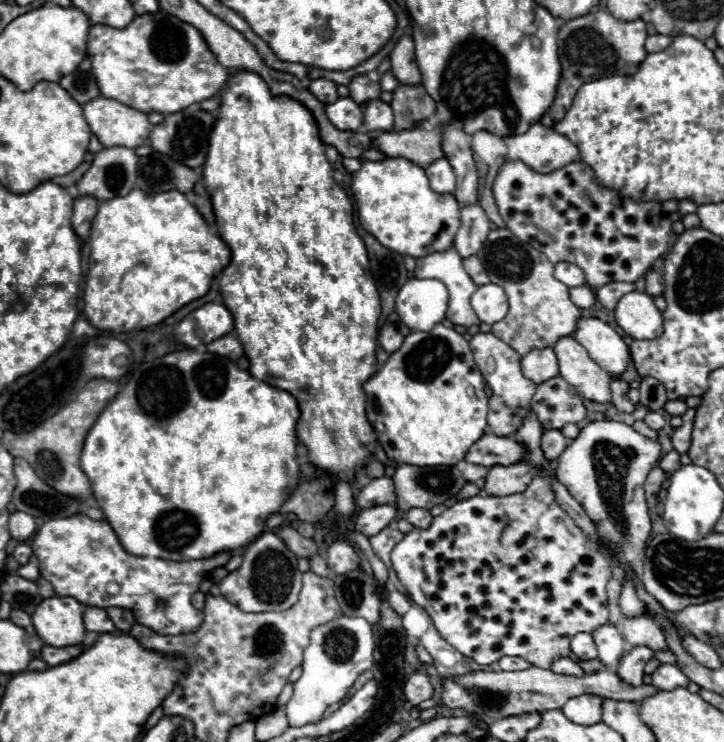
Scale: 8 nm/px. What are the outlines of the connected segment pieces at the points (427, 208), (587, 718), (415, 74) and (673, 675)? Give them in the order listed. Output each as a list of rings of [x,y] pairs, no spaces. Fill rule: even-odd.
[[[385,157],[381,161],[363,161],[361,169],[353,175],[351,191],[357,201],[359,221],[363,229],[367,229],[373,237],[377,237],[377,241],[387,249],[417,259],[435,251],[447,251],[453,245],[453,237],[459,229],[459,205],[455,197],[433,193],[425,171],[419,165],[413,165],[409,159]]]
[[[581,695],[581,697],[573,697],[563,705],[563,713],[579,723],[579,725],[595,725],[601,721],[601,705],[603,705],[603,697],[597,695]]]
[[[403,35],[389,57],[391,57],[391,71],[399,83],[407,85],[421,83],[421,73],[415,63],[415,45],[411,35]]]
[[[659,665],[659,669],[651,675],[651,685],[661,691],[671,691],[675,687],[687,687],[689,679],[677,665]]]

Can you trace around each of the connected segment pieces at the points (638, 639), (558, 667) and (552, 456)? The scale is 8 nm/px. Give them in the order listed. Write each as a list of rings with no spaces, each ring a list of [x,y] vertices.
[[[649,615],[625,619],[625,635],[633,647],[635,645],[649,645],[649,649],[653,649],[653,651],[669,649],[663,631]]]
[[[557,657],[557,661],[553,661],[551,665],[551,671],[561,675],[583,675],[581,667],[571,657]]]
[[[553,429],[553,431],[545,431],[543,433],[543,441],[541,441],[541,447],[543,447],[543,453],[549,461],[555,461],[567,447],[567,439],[561,435],[561,431]]]

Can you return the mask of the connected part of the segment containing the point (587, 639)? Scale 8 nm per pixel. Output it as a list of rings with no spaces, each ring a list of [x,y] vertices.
[[[577,633],[571,639],[571,651],[579,659],[597,659],[597,647],[595,647],[593,637],[589,633]]]

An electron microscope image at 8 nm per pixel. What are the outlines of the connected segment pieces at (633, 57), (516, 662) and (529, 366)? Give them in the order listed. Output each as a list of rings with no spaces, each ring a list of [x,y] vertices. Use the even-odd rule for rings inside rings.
[[[595,11],[567,21],[559,29],[559,59],[563,65],[563,77],[557,89],[555,103],[549,109],[553,121],[561,121],[561,117],[565,117],[577,89],[585,81],[607,75],[635,75],[639,63],[645,61],[647,57],[645,39],[647,39],[647,23],[643,19],[619,21],[609,11]]]
[[[503,657],[499,659],[499,667],[503,671],[523,671],[523,669],[529,669],[531,665],[521,657]]]
[[[551,347],[545,349],[533,349],[531,353],[527,353],[521,359],[521,369],[523,375],[527,379],[531,379],[533,383],[543,383],[555,375],[559,375],[559,365],[557,365],[557,357],[553,353]]]

